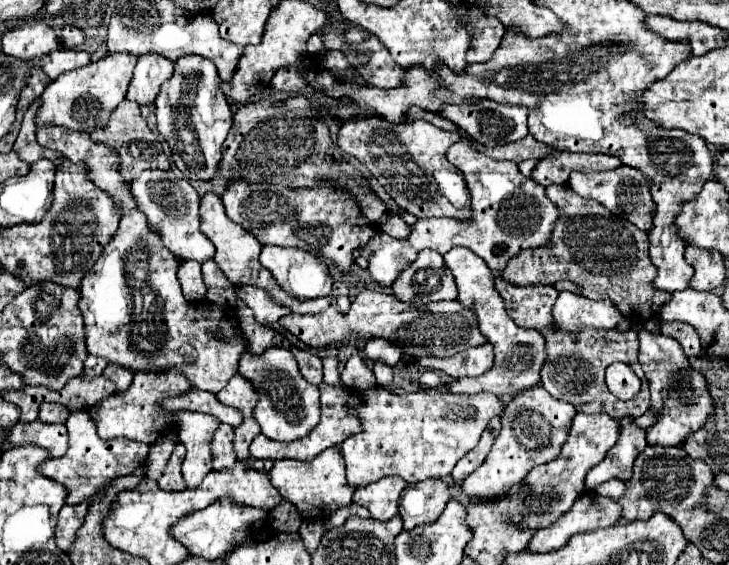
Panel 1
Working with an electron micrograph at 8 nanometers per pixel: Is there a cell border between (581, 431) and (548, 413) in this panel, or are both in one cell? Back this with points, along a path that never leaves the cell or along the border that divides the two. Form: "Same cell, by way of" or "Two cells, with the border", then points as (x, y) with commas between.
Two cells, with the border (517, 487), (536, 465), (552, 462), (559, 457), (564, 443), (568, 440), (568, 433), (577, 412)

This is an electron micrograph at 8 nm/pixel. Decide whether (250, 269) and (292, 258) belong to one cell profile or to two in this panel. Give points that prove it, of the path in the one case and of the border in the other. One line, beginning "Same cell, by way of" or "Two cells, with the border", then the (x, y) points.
Two cells, with the border (263, 246), (259, 258), (262, 267), (270, 271), (276, 283), (290, 297), (299, 299), (299, 301)

